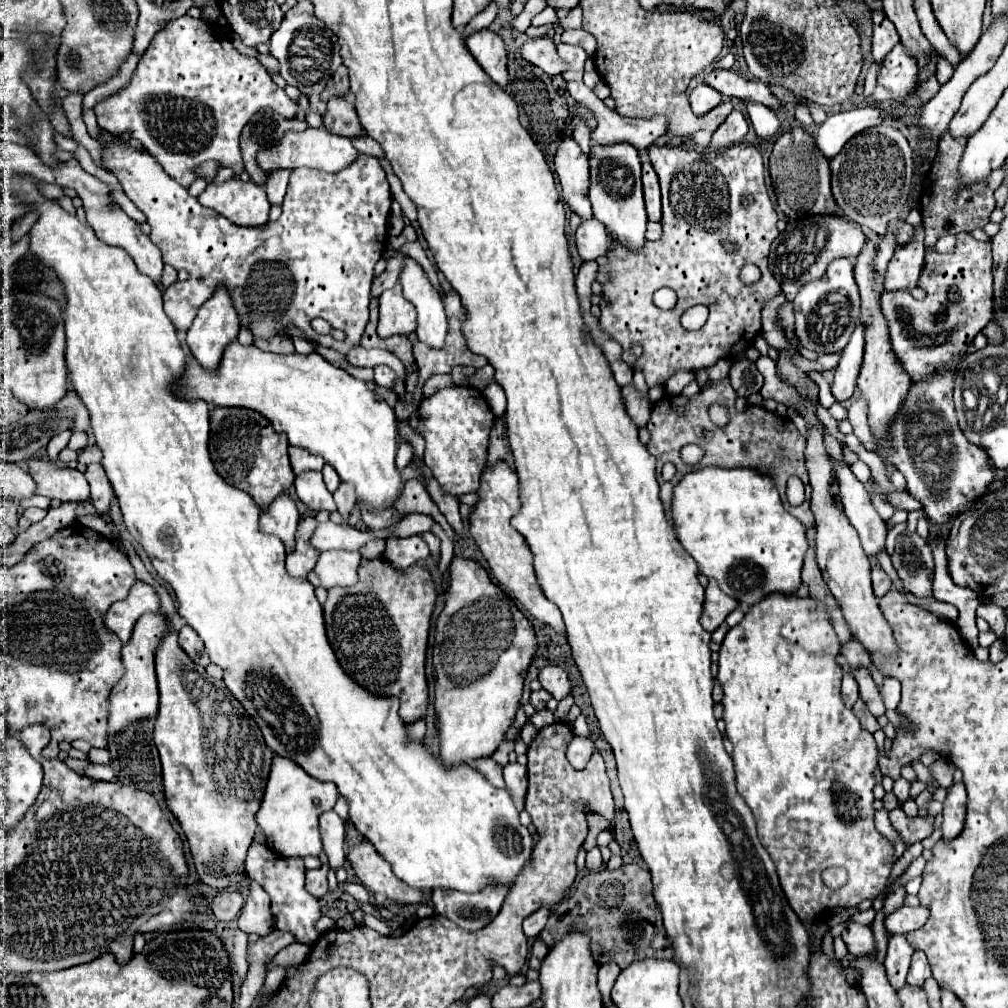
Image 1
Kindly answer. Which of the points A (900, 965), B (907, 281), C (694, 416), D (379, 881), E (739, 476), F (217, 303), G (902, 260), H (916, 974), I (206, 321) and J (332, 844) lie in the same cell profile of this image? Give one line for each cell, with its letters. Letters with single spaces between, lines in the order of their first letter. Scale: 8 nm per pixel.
A
B G
C
D
E
F I
H
J

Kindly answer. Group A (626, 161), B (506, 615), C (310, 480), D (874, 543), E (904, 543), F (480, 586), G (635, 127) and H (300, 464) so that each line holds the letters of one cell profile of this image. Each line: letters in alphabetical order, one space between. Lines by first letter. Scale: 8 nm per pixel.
A
B F
C
D
E
G
H

